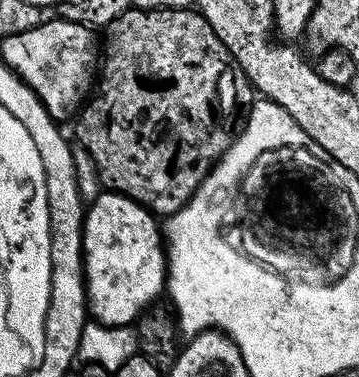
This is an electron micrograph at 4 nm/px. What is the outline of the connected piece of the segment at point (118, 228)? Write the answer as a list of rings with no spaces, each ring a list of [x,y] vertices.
[[[105,191],[88,204],[85,212],[84,231],[82,233],[82,249],[84,251],[84,277],[85,289],[88,292],[88,310],[96,322],[103,323],[107,327],[128,327],[142,311],[146,310],[156,300],[153,298],[160,291],[162,294],[163,288],[167,283],[167,255],[163,250],[163,231],[159,223],[157,227],[156,222],[158,223],[158,220],[152,211],[148,211],[146,207],[140,207],[135,200],[129,199],[125,195],[118,195],[115,191]]]

